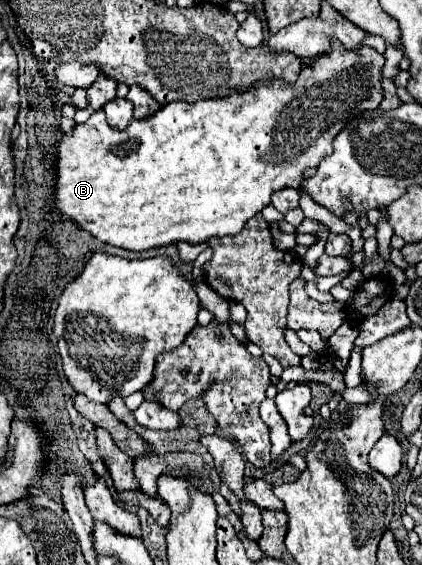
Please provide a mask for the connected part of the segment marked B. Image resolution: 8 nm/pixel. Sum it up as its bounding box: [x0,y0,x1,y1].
[55,43,385,251]

